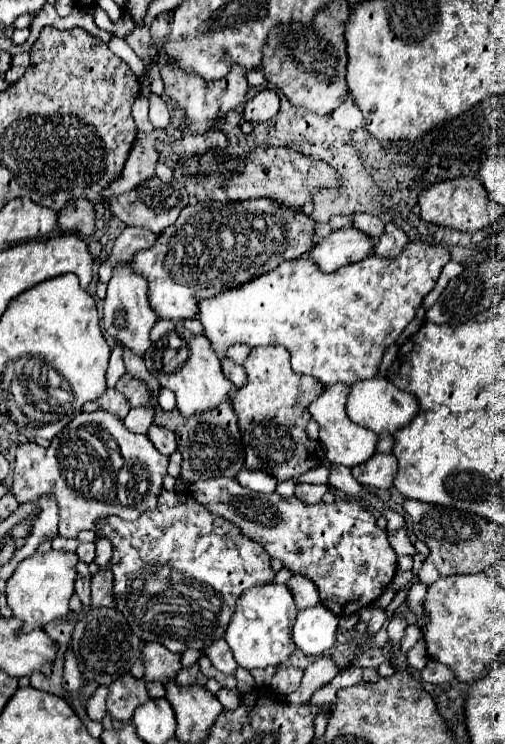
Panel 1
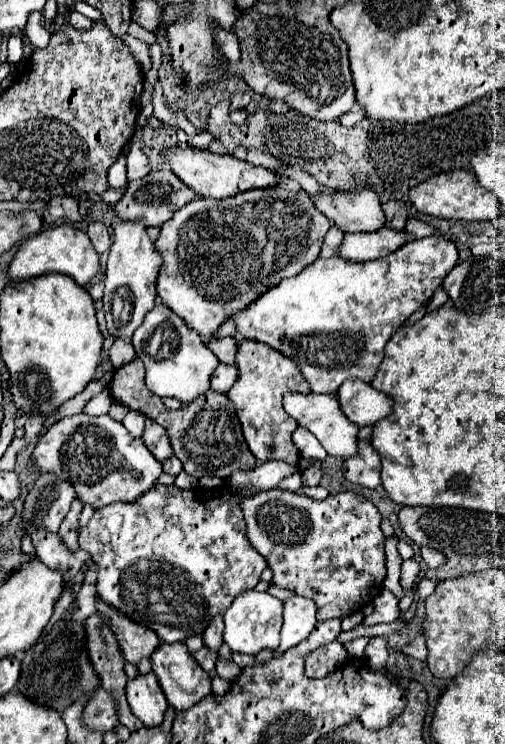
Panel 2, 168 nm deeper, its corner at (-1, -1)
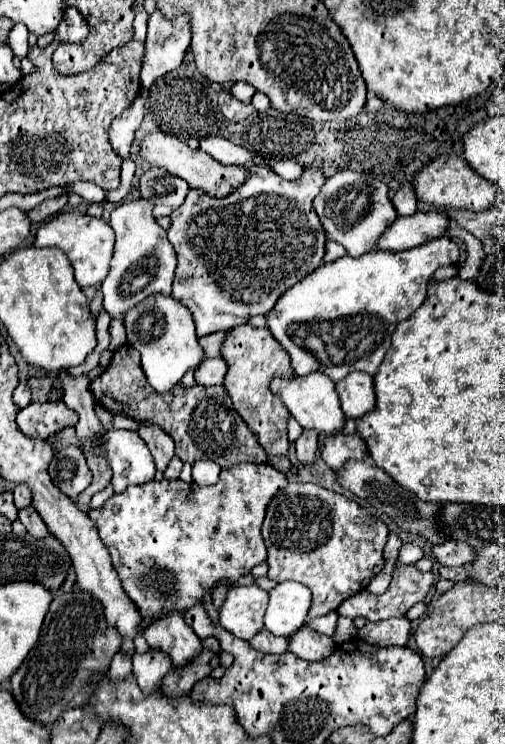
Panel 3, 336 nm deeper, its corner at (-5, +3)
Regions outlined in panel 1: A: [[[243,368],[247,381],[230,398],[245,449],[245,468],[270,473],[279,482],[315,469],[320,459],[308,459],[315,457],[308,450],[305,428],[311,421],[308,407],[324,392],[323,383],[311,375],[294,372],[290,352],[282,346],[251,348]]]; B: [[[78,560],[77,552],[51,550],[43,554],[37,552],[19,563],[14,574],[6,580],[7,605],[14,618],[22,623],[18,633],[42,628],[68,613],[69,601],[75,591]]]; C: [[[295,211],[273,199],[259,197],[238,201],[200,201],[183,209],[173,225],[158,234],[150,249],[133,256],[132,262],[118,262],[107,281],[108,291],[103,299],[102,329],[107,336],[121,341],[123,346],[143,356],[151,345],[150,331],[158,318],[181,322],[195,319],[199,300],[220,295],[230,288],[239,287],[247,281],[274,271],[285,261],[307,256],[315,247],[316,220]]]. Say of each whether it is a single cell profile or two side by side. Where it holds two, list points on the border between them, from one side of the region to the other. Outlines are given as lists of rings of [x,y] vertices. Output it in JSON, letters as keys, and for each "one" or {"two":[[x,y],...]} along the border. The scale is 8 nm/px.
{"A":"one","B":"one","C":{"two":[[131,262],[130,266],[148,283],[149,303],[158,317]]}}

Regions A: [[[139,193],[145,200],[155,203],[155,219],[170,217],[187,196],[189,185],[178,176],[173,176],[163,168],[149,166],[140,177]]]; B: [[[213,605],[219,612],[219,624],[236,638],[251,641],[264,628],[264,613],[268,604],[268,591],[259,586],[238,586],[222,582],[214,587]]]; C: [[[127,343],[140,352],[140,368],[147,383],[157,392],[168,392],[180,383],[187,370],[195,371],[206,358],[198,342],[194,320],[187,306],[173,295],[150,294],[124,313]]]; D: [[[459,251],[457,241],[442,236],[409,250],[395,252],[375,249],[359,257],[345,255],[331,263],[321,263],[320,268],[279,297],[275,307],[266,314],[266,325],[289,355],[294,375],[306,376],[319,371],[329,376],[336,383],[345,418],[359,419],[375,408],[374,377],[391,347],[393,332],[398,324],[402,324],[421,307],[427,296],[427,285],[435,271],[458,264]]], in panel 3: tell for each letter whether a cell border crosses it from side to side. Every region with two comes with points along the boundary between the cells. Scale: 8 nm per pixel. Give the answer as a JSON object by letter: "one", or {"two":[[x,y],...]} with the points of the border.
{"A":"one","B":{"two":[[230,584],[223,601],[217,609]]},"C":"one","D":{"two":[[373,377],[366,371],[353,370],[335,382]]}}

